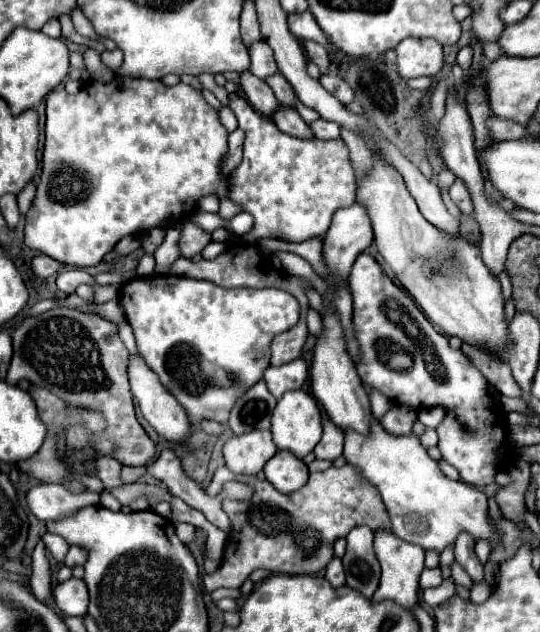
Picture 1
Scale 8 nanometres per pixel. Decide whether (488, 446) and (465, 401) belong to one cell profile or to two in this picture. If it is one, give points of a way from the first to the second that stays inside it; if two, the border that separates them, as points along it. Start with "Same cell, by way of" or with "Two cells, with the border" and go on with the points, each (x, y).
Same cell, by way of (477, 426)

